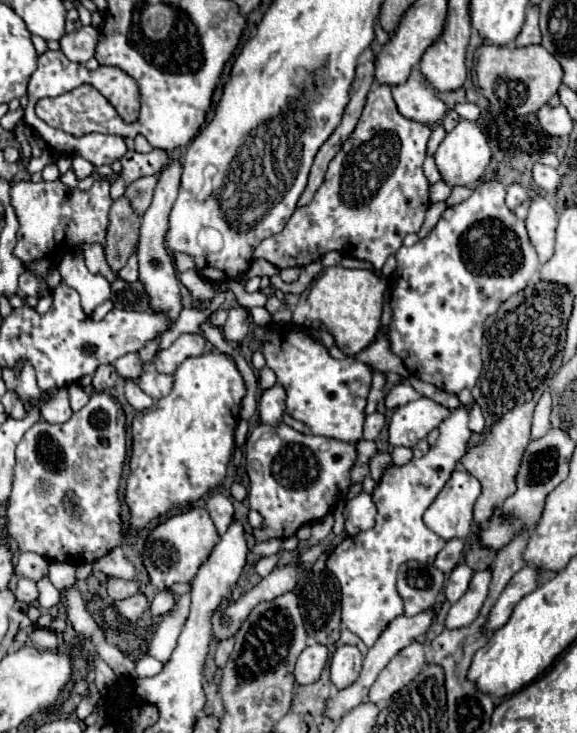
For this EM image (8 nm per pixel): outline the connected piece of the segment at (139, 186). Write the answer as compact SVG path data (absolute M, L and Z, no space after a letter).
M150 174L150 176L142 176L142 178L134 180L134 184L130 184L130 188L126 190L126 198L130 198L132 208L140 216L152 204L152 194L154 194L156 184L158 184L158 174Z

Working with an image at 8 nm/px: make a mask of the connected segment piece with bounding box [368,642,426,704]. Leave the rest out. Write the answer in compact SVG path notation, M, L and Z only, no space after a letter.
M420 642L402 648L402 652L398 652L398 656L394 656L394 660L390 660L390 664L382 670L382 676L378 676L378 680L372 684L368 694L370 702L378 704L388 700L394 692L410 684L420 674L424 664L424 646Z

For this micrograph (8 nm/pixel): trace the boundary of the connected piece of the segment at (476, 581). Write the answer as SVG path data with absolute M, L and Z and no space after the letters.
M490 568L474 572L468 592L462 596L462 600L452 604L452 608L446 616L446 628L450 628L450 630L452 628L464 628L470 622L474 622L480 606L484 604L484 600L488 596L490 580L492 580L492 570Z

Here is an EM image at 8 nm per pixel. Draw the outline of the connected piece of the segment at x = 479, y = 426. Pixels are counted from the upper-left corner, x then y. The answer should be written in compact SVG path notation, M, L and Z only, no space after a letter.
M480 406L470 408L470 424L468 426L470 426L472 432L482 432L484 430L484 416L482 416Z

